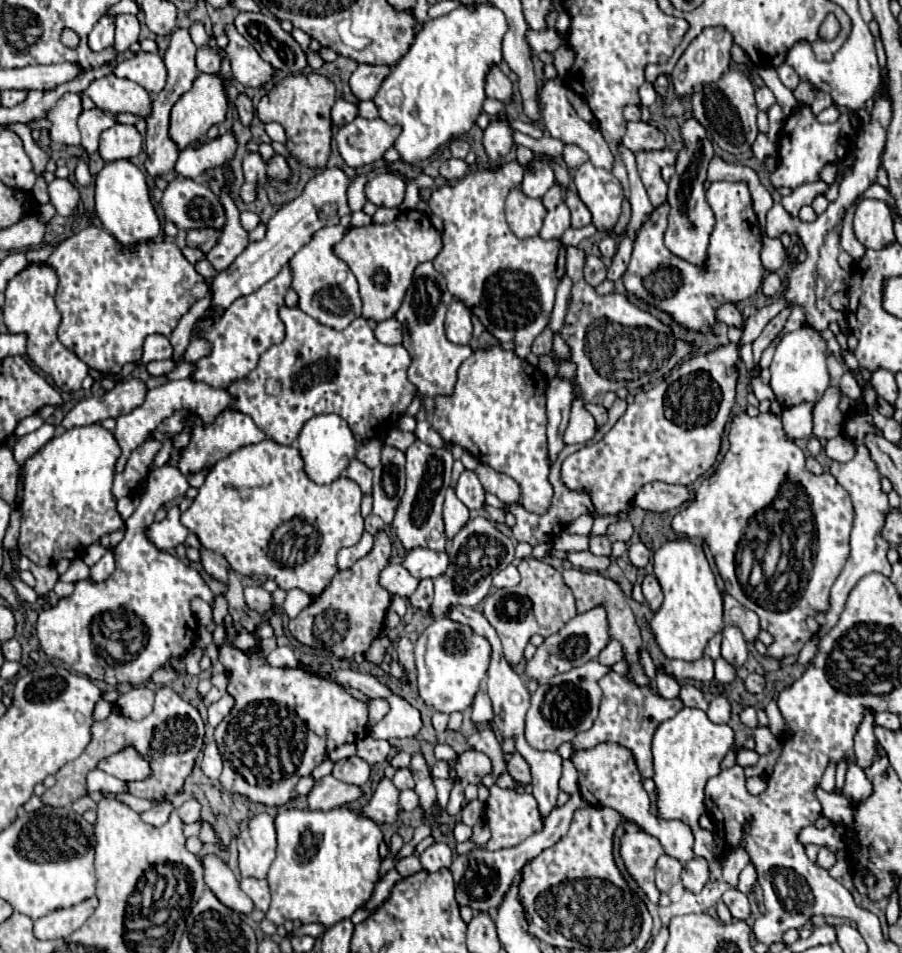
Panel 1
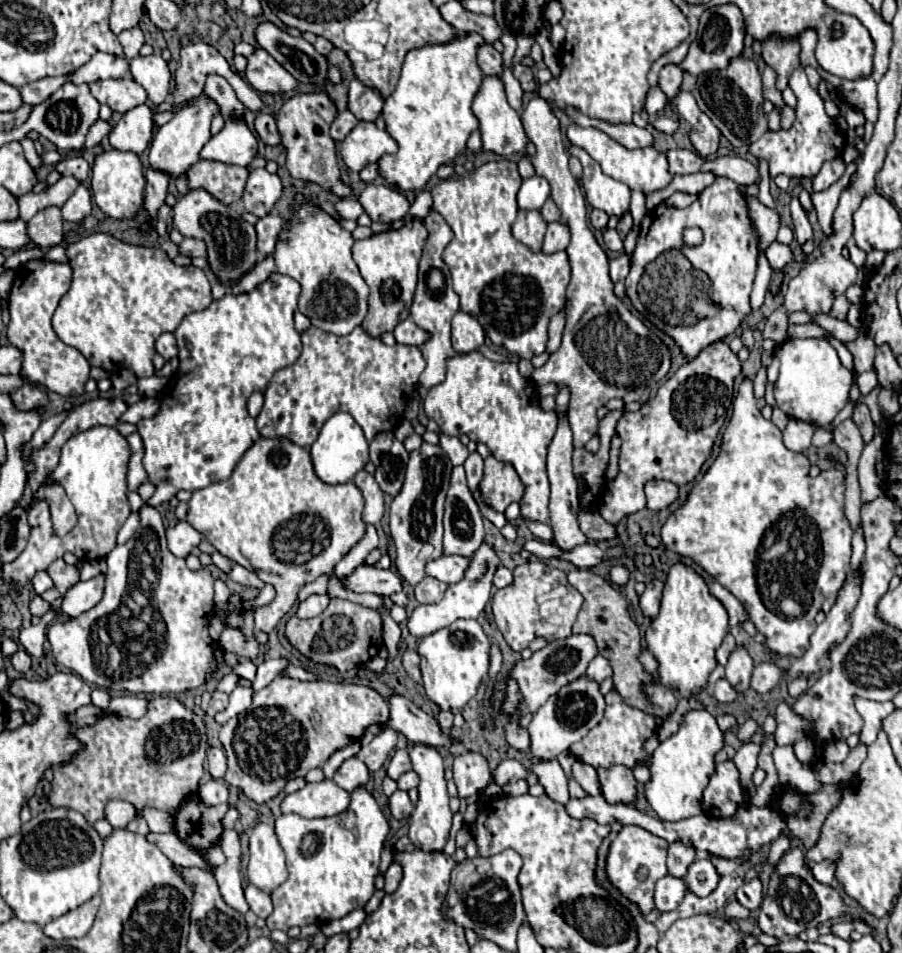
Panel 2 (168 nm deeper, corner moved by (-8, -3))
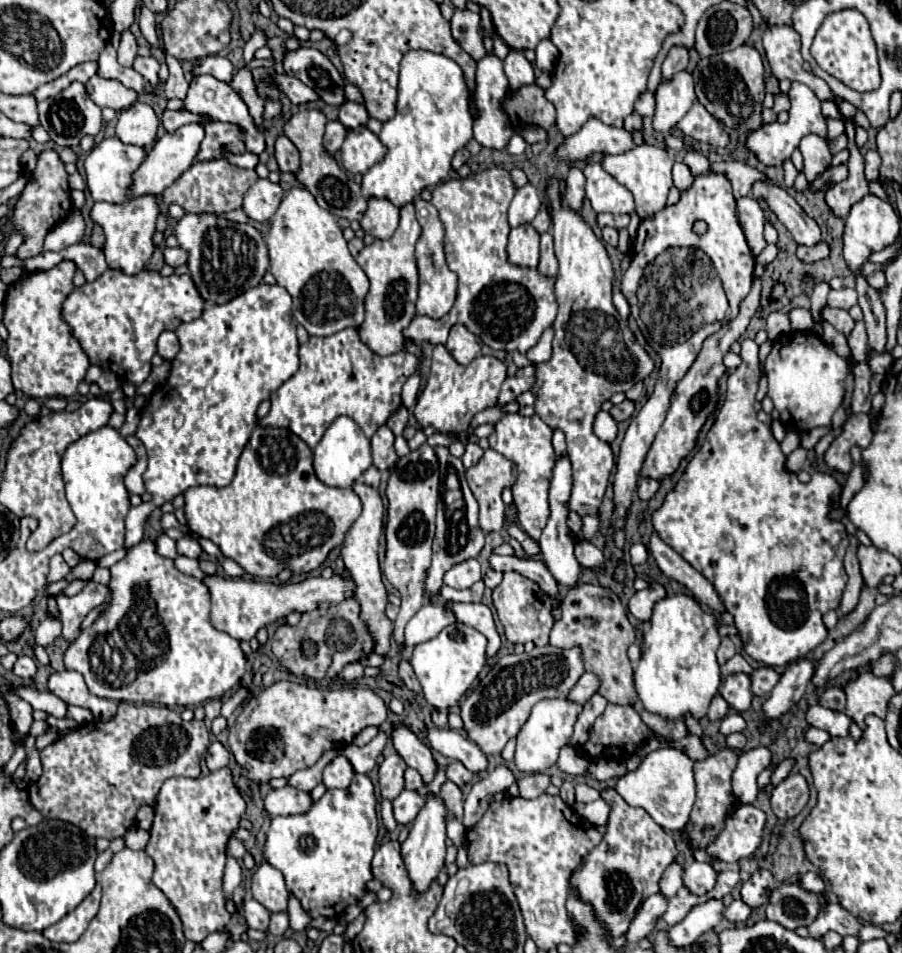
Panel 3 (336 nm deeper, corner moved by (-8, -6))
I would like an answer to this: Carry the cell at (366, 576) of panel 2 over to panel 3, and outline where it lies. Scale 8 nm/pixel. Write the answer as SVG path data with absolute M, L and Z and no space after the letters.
M335 573L331 579L323 577L307 577L301 583L265 583L265 581L245 581L245 579L223 579L211 575L203 581L211 591L211 625L219 631L229 633L233 639L251 641L261 627L267 627L271 621L289 615L291 611L313 611L313 609L329 609L349 597L355 597L357 583L351 577L343 577Z

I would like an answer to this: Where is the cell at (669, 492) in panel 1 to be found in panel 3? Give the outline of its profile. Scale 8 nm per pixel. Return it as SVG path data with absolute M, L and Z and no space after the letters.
M639 479L639 485L637 485L639 499L649 501L651 497L655 497L657 491L659 491L659 481L655 481L655 479Z

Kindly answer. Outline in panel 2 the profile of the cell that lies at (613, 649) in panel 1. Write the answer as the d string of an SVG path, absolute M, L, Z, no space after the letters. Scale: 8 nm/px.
M595 656L595 658L591 660L587 672L585 672L585 678L589 678L589 680L597 680L597 682L601 684L601 682L603 682L605 678L609 678L611 674L613 674L613 670L611 670L609 662L607 662L603 656Z

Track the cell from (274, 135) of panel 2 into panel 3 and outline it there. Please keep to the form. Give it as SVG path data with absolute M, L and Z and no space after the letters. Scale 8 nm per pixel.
M279 135L275 139L275 159L277 159L281 171L295 173L299 167L299 151L285 135Z

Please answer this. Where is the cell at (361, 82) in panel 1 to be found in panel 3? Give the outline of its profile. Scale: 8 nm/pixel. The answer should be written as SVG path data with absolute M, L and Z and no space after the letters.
M345 101L339 109L339 121L347 129L357 129L369 121L369 113L365 109L365 103L355 103L355 101Z

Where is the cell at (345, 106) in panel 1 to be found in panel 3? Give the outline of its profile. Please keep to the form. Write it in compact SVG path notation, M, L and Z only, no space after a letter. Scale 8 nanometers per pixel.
M329 121L327 123L327 129L325 129L325 137L323 137L325 149L329 153L335 153L343 145L345 135L347 135L347 129L339 121Z

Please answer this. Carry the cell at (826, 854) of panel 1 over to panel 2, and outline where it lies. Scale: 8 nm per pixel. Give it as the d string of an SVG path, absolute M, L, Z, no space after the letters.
M823 860L819 864L811 864L811 874L821 884L831 884L835 878L835 864L829 860Z

